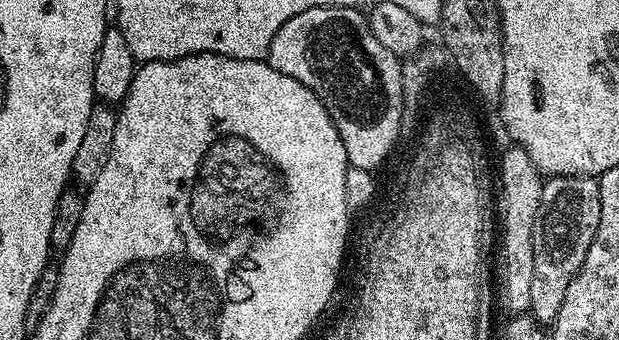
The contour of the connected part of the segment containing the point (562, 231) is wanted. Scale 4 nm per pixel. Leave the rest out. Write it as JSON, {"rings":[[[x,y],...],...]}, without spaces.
{"rings":[[[558,174],[549,177],[542,188],[542,200],[538,204],[538,216],[534,216],[532,239],[534,240],[534,280],[530,287],[530,314],[541,324],[550,324],[566,300],[566,288],[570,288],[573,276],[582,268],[586,252],[598,232],[598,220],[602,216],[600,183],[586,174]]]}

